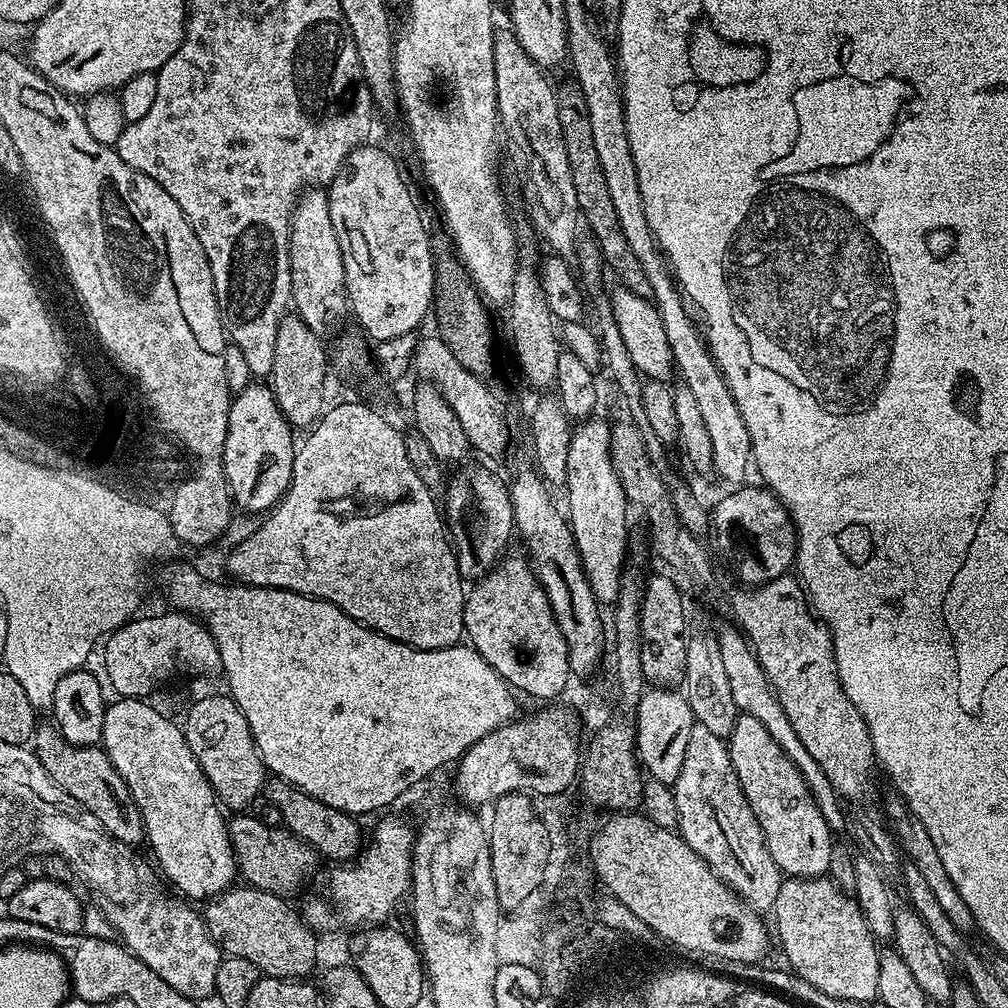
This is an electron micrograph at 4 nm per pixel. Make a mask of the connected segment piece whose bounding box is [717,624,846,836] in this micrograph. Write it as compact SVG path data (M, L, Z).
M730 624L717 631L719 638L719 650L721 651L722 662L725 666L725 673L729 677L730 694L733 695L734 704L739 713L756 718L769 731L774 742L781 747L786 758L798 767L798 772L802 774L806 782L807 789L810 790L818 810L822 813L822 818L826 819L826 824L831 829L833 835L840 836L846 830L846 816L840 810L840 797L833 790L833 784L825 777L815 762L814 758L806 751L806 746L798 740L798 734L790 725L790 720L785 714L781 703L775 697L772 687L769 685L765 672L761 670L761 664L757 662L756 653L751 649L747 637L735 625Z

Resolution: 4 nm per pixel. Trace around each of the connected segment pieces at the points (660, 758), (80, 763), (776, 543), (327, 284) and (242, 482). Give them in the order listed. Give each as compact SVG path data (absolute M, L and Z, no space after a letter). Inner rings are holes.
M652 686L645 690L636 707L636 759L643 771L659 782L675 784L678 774L682 774L682 758L686 758L690 730L696 724L683 691L672 686Z
M41 723L34 737L34 751L46 774L50 774L53 782L62 786L62 790L66 790L66 794L70 794L74 802L94 814L97 825L109 832L114 839L121 840L123 844L139 845L139 840L141 843L145 839L144 819L140 817L140 807L132 801L132 794L128 791L126 782L120 777L118 770L114 770L103 747L87 748L71 744L60 734L59 728L48 724Z
M736 486L728 492L716 504L716 509L713 507L710 512L710 536L716 539L716 552L732 567L732 572L737 576L739 583L744 586L755 586L765 584L774 578L785 575L796 563L796 527L792 525L792 516L784 509L782 501L767 486L759 486L760 488L746 488L747 486Z
M312 186L297 199L296 209L292 212L292 229L290 230L290 278L292 279L292 304L295 315L300 316L306 324L321 338L328 338L339 330L350 312L348 293L344 291L344 267L342 250L338 246L338 234L330 222L328 193L319 187Z
M260 382L249 384L228 405L228 433L224 443L224 476L231 489L231 497L237 509L245 508L245 513L267 513L279 504L280 499L288 491L288 483L292 480L292 467L296 457L297 445L292 444L294 428L288 423L279 404L273 396L271 387L264 388Z

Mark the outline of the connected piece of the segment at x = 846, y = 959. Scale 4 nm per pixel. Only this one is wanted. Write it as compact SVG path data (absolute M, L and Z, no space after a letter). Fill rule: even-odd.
M790 876L780 881L778 898L770 916L776 919L774 936L784 947L787 967L818 986L830 998L854 1002L875 1001L878 990L878 941L866 926L866 918L847 891L824 876Z

